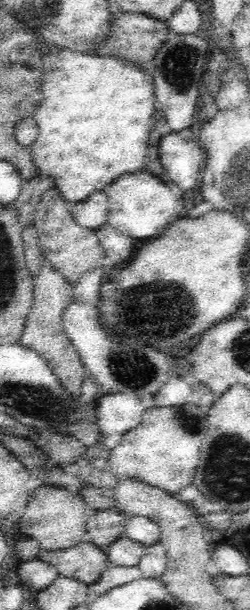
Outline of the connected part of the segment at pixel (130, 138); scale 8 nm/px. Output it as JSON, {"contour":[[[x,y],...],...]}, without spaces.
{"contour":[[[60,50],[54,60],[52,60],[54,54],[45,54],[41,60],[41,79],[42,79],[42,101],[38,104],[36,112],[34,112],[33,118],[35,122],[38,122],[38,136],[34,139],[34,142],[29,146],[32,159],[34,160],[35,167],[39,170],[39,174],[42,176],[48,176],[53,178],[55,187],[58,189],[60,196],[66,201],[70,202],[82,202],[86,200],[88,196],[94,194],[94,192],[102,191],[104,186],[112,184],[116,178],[122,176],[124,172],[136,172],[144,166],[144,158],[146,158],[148,148],[148,134],[150,134],[150,120],[152,120],[152,114],[158,116],[158,107],[156,106],[155,93],[152,92],[153,84],[150,81],[144,79],[143,70],[132,64],[129,60],[124,60],[116,56],[90,56],[90,54]]]}

